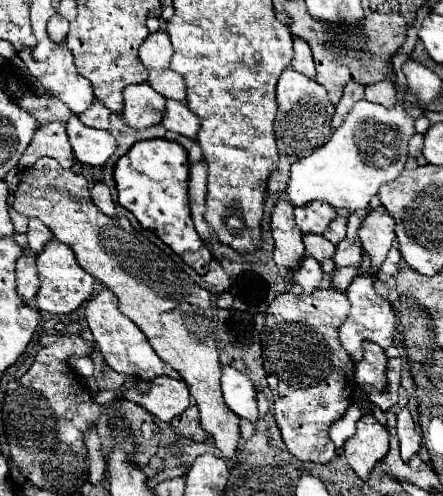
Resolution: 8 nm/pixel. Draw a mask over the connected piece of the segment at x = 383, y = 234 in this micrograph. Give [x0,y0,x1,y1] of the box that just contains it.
[359,206,395,280]

